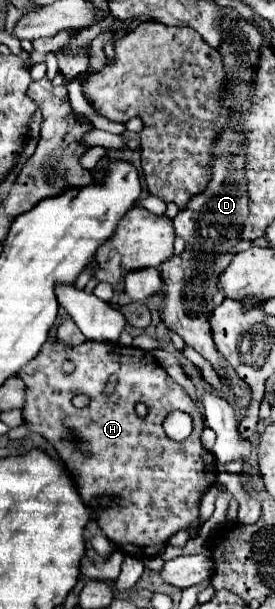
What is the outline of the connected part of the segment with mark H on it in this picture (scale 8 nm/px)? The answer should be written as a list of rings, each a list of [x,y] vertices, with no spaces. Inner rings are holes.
[[[48,339],[44,343],[44,349],[40,349],[38,357],[32,359],[24,369],[20,369],[20,379],[26,385],[26,405],[24,405],[24,417],[26,427],[32,433],[40,433],[46,441],[52,443],[58,457],[64,461],[64,465],[70,469],[72,479],[86,501],[88,507],[98,509],[96,511],[96,523],[104,531],[104,535],[118,545],[118,549],[130,557],[136,559],[150,559],[162,553],[168,539],[178,533],[180,529],[196,531],[200,525],[200,497],[204,491],[212,487],[216,481],[216,465],[214,455],[208,453],[200,445],[200,433],[204,429],[200,411],[192,397],[174,383],[166,371],[156,363],[156,359],[142,349],[124,347],[118,343],[100,343],[100,341],[84,341],[78,347],[64,345],[60,339]],[[70,359],[76,369],[72,375],[62,373],[62,363]],[[118,373],[118,381],[112,393],[106,393],[106,383],[110,377]],[[74,395],[88,395],[92,403],[84,409],[76,409],[72,405]],[[136,403],[144,403],[148,407],[146,419],[138,417],[134,411]],[[182,409],[192,415],[194,419],[194,431],[186,441],[172,441],[166,437],[162,429],[162,421],[168,411]],[[102,497],[110,497],[110,501],[100,507]]]

